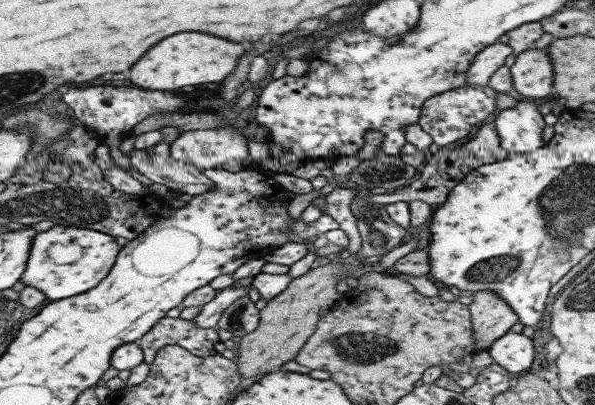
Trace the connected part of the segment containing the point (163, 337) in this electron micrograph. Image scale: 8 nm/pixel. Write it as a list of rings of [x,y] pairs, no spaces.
[[[164,316],[138,340],[142,351],[142,363],[150,365],[160,347],[178,345],[198,357],[221,355],[225,349],[215,328],[202,329],[196,327],[191,320]]]

